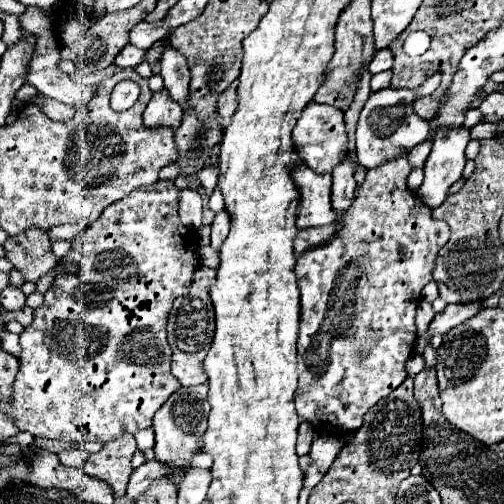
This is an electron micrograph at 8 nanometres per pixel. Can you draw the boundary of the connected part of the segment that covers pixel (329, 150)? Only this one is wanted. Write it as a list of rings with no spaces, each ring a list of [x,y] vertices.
[[[310,102],[304,110],[302,116],[298,118],[294,132],[292,132],[294,148],[302,156],[304,164],[310,166],[316,172],[332,172],[332,168],[340,162],[340,156],[344,154],[344,148],[348,146],[346,138],[346,128],[342,120],[342,110],[328,106],[328,104],[316,104]]]

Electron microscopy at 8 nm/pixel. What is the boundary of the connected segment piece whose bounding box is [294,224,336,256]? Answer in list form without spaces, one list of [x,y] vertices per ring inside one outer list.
[[[334,224],[330,226],[324,226],[324,228],[304,228],[304,230],[298,230],[296,234],[296,240],[294,240],[294,254],[298,256],[300,252],[316,246],[316,244],[322,244],[332,232],[334,232]]]

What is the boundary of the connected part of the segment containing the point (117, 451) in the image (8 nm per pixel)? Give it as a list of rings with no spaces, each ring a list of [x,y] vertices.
[[[124,434],[102,446],[100,452],[90,454],[84,472],[108,482],[114,490],[114,496],[120,498],[126,494],[128,476],[132,474],[130,460],[136,452],[136,440],[132,434]]]

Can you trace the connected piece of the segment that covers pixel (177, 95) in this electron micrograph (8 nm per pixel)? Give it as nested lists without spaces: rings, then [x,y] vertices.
[[[166,44],[160,64],[162,64],[160,76],[164,78],[166,90],[184,108],[184,100],[188,100],[188,80],[190,80],[186,58],[182,56],[182,52],[176,52],[172,44]]]

